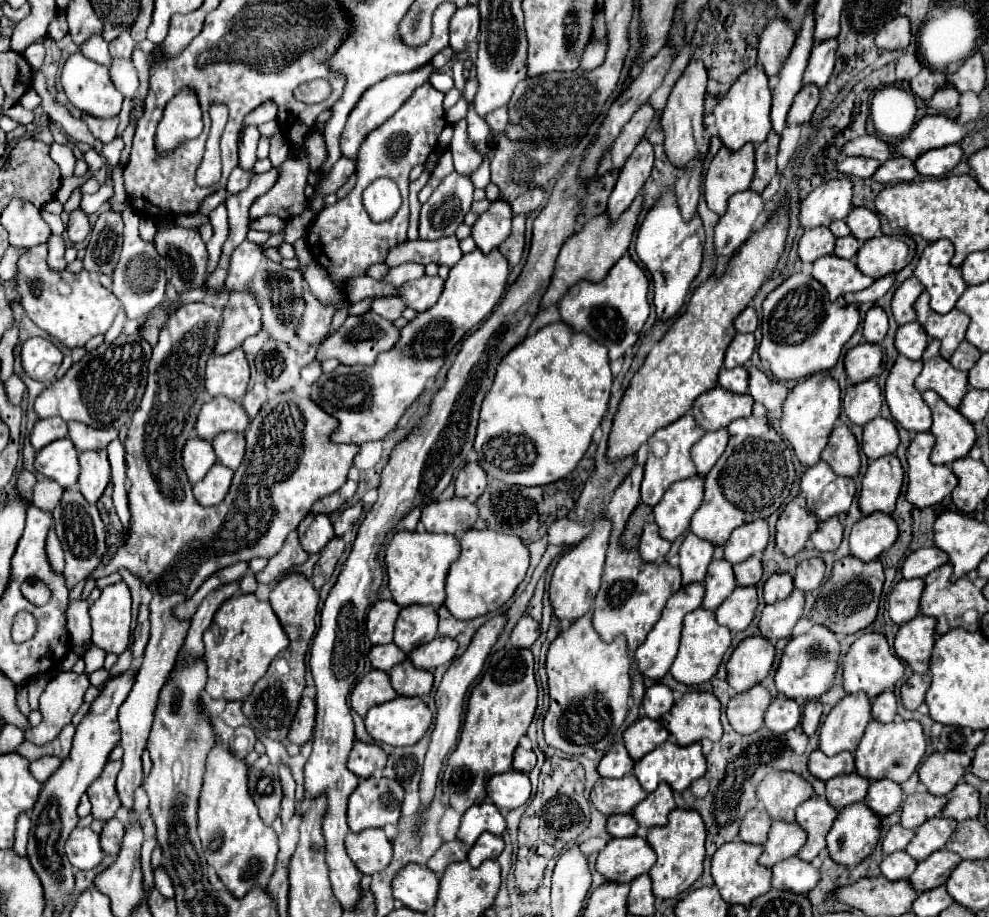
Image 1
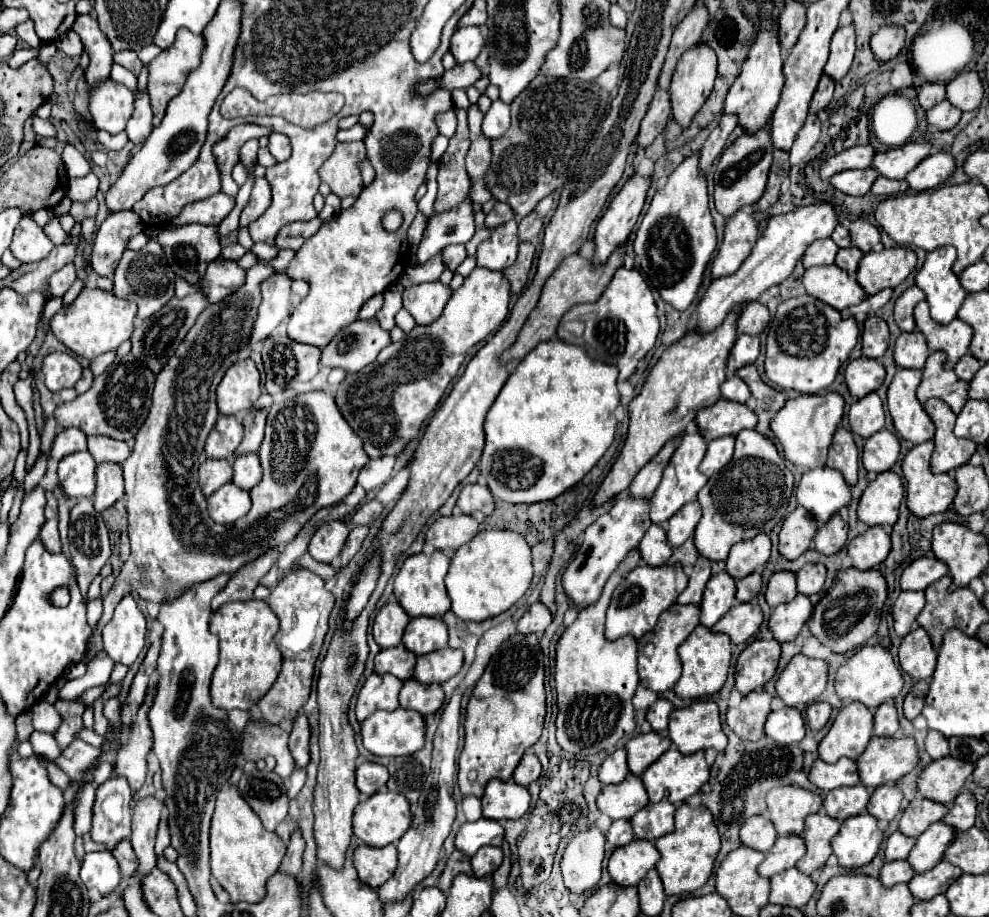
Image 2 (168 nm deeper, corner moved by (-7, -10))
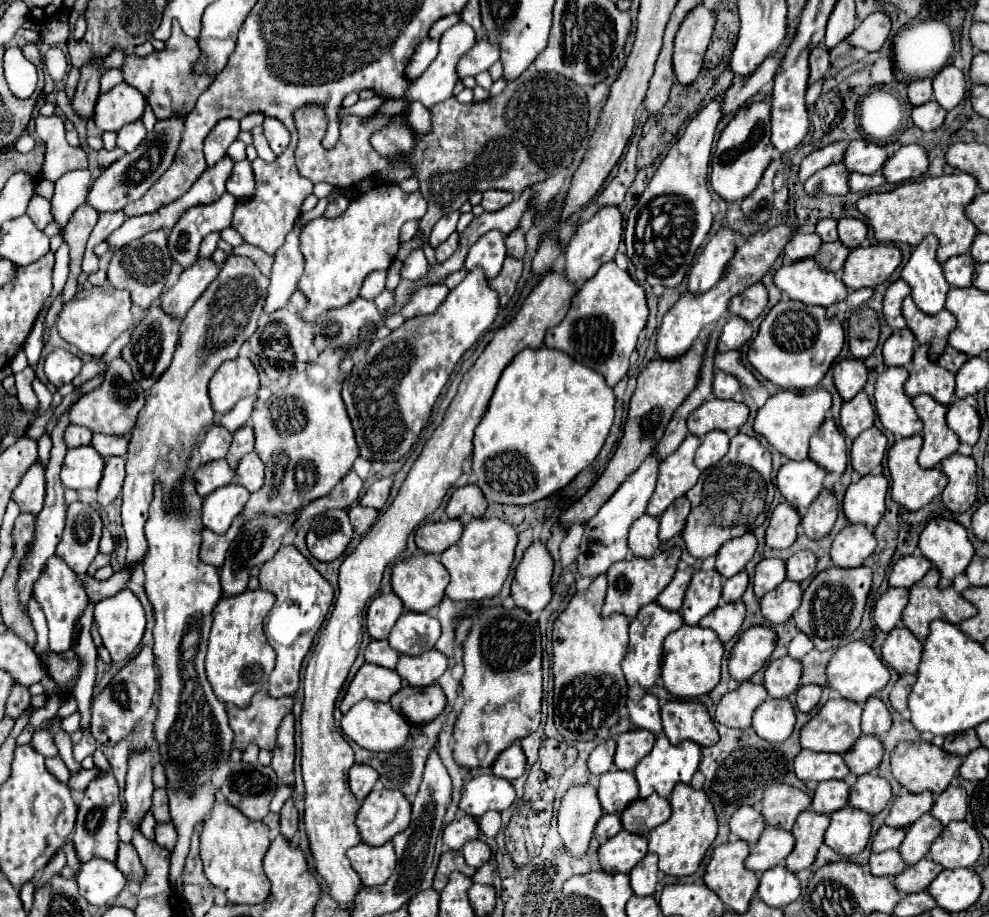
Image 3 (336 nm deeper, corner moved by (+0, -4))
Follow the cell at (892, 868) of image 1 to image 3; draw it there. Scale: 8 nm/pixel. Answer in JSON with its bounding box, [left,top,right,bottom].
[870,850,906,876]

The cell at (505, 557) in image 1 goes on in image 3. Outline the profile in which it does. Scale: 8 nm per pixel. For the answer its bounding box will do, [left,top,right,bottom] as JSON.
[442,518,518,602]

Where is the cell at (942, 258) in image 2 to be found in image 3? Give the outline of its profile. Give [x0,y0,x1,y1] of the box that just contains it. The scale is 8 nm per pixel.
[900,236,950,314]

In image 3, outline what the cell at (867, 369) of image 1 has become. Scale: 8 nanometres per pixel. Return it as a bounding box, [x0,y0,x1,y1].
[834,358,868,400]

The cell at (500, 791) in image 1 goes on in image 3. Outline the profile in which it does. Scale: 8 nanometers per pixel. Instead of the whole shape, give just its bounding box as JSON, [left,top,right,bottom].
[458,772,514,816]

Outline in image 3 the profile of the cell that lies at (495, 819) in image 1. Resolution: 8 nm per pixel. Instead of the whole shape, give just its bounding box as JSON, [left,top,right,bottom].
[442,814,478,850]

